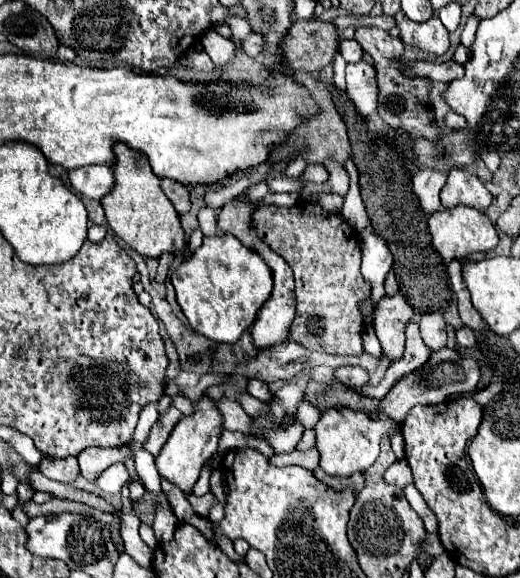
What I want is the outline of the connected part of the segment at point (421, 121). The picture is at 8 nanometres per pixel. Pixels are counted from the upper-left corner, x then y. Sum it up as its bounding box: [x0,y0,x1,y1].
[356,26,442,142]

